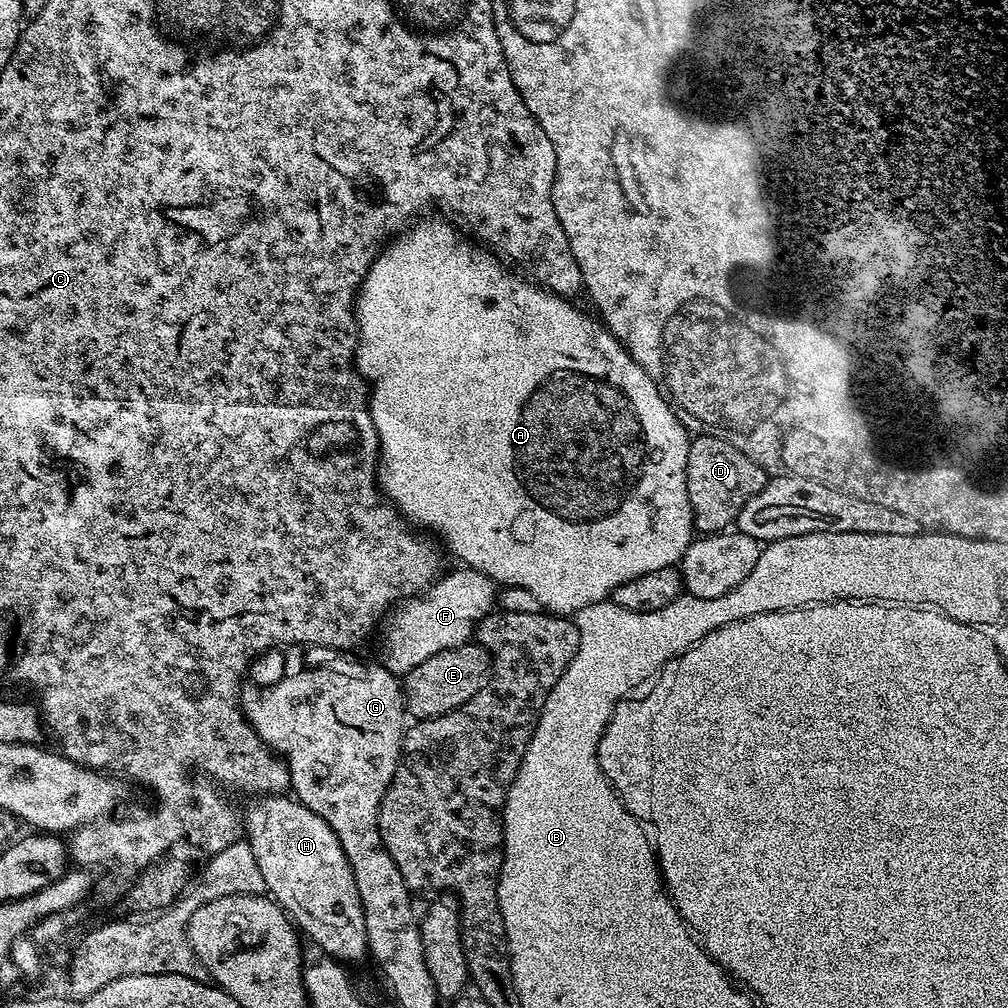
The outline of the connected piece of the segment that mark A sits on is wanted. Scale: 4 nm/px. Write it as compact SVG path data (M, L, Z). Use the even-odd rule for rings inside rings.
M423 220L416 222L421 222L421 224L413 223L411 225L413 228L409 232L401 231L395 239L381 247L376 254L375 262L372 263L370 270L365 274L364 281L360 283L356 293L355 310L356 330L358 333L356 370L370 385L368 409L372 415L374 430L380 439L380 459L376 469L376 483L383 499L393 505L396 511L408 521L409 525L420 530L427 530L447 551L449 548L460 559L460 562L463 562L467 567L486 574L497 585L505 584L508 588L521 588L522 591L529 592L540 603L537 605L541 609L552 614L574 614L578 610L597 604L600 600L609 599L613 590L618 586L622 586L622 582L630 582L630 578L639 578L641 574L650 574L650 570L662 570L663 568L679 565L685 559L688 549L693 547L692 534L694 535L694 525L691 502L690 498L687 497L686 488L686 460L690 432L676 417L676 409L671 408L665 402L663 394L660 393L658 386L650 378L650 374L646 374L646 370L642 370L642 366L638 366L638 362L634 362L631 354L620 345L620 341L604 327L603 323L595 315L592 315L593 317L587 316L582 309L575 308L572 305L573 301L571 299L557 296L556 293L548 291L547 288L525 278L523 275L520 275L520 277L515 276L512 272L507 272L499 264L501 261L491 251L485 250L483 247L480 247L481 249L468 248L465 252L459 252L455 248L456 232L446 221Z

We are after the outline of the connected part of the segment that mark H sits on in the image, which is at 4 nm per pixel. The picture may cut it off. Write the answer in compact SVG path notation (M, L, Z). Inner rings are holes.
M260 794L255 797L256 800L248 808L248 813L242 816L242 832L246 837L250 850L254 850L254 862L258 862L258 870L262 870L262 882L264 883L267 895L275 900L285 912L288 913L293 924L305 937L309 936L318 947L321 948L325 957L349 962L348 960L360 960L363 956L369 955L368 939L366 938L366 918L362 914L362 898L358 894L358 886L354 883L354 870L350 870L350 862L330 826L314 810L310 810L306 805L288 794Z

